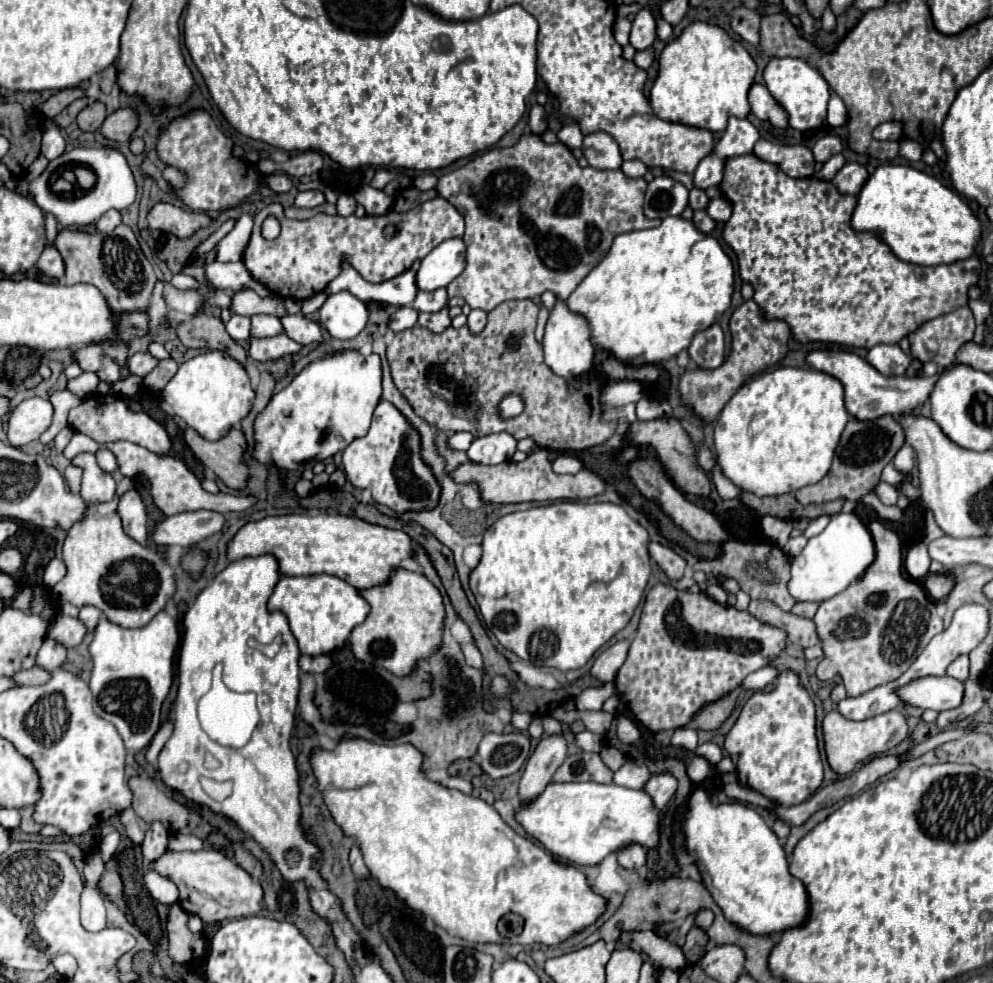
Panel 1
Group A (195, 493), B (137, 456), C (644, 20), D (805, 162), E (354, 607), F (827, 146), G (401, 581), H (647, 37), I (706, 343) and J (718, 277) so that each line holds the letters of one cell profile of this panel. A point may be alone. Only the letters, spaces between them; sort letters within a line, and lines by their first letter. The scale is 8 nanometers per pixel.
A B
C H
D
E
F
G
I
J

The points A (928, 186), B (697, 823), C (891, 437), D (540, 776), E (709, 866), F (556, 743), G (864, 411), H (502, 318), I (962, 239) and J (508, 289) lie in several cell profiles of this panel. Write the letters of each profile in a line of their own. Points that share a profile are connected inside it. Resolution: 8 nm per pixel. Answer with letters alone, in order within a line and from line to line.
A I
B E
C
D F
G
H
J

